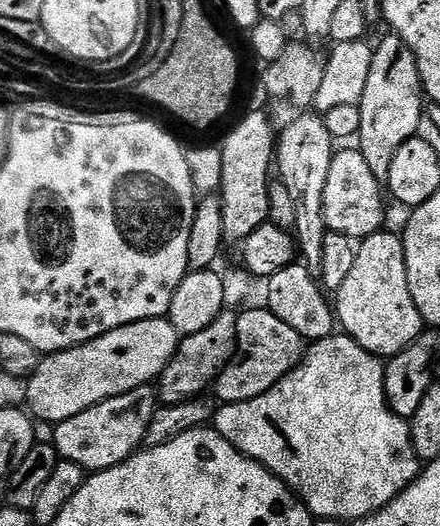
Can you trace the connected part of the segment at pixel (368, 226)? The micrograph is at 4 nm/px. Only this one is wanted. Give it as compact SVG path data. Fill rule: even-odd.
M358 147L343 149L339 154L336 152L329 163L329 171L327 172L327 178L325 178L325 189L323 191L323 214L325 215L325 223L328 230L352 239L362 239L380 232L384 228L383 193L385 197L385 191L381 186L380 178L373 175L369 162L365 160L365 155L361 155Z

